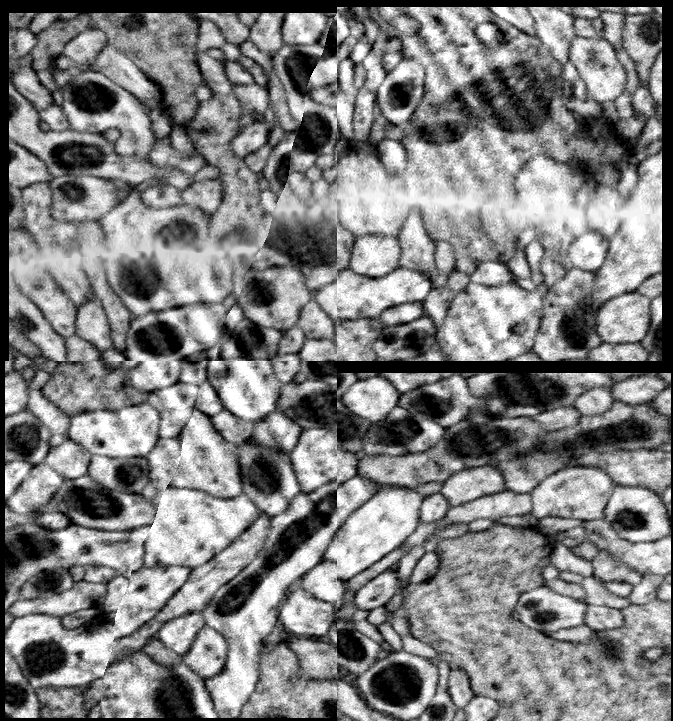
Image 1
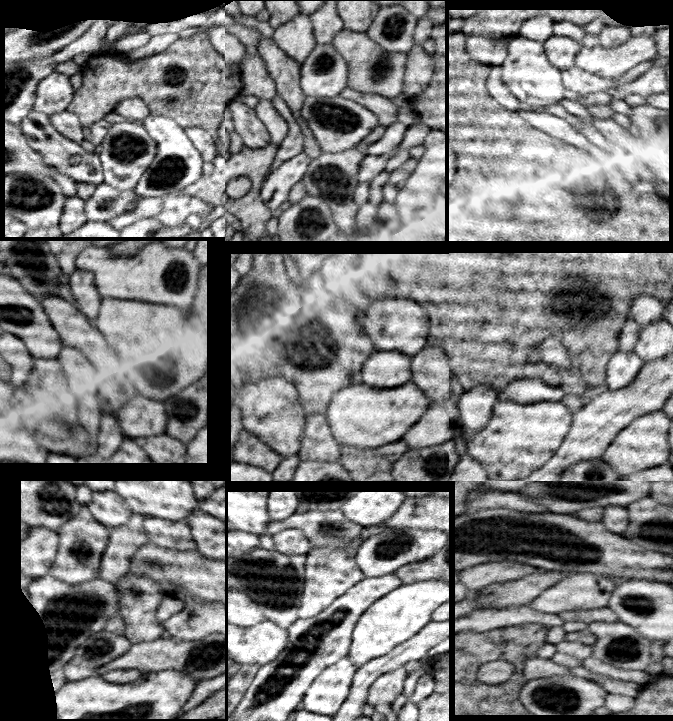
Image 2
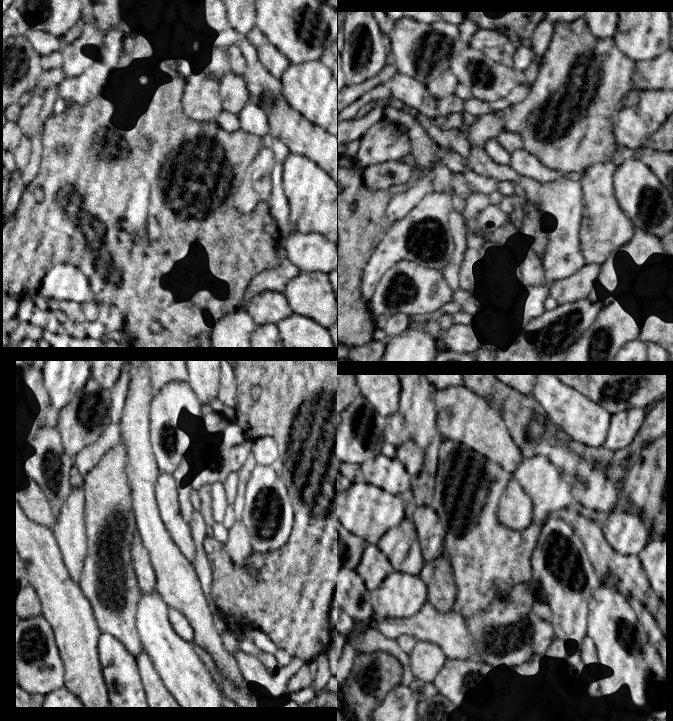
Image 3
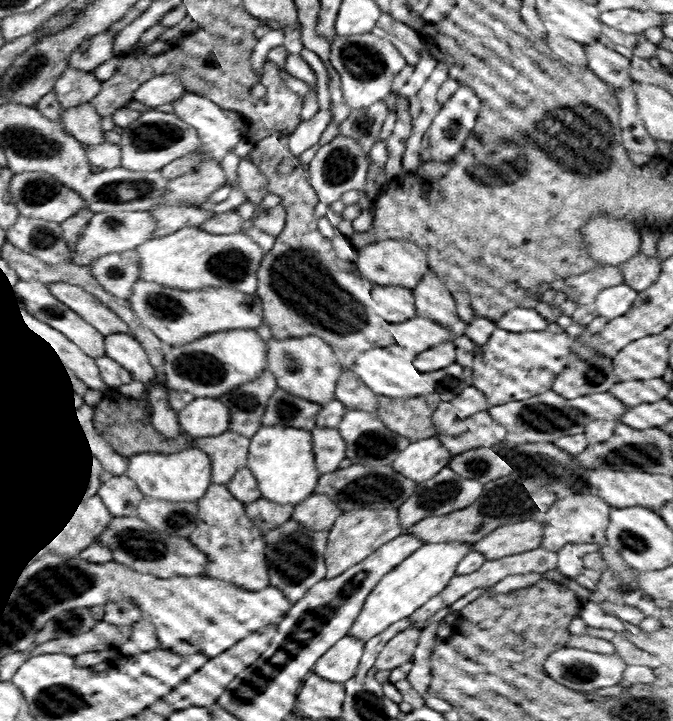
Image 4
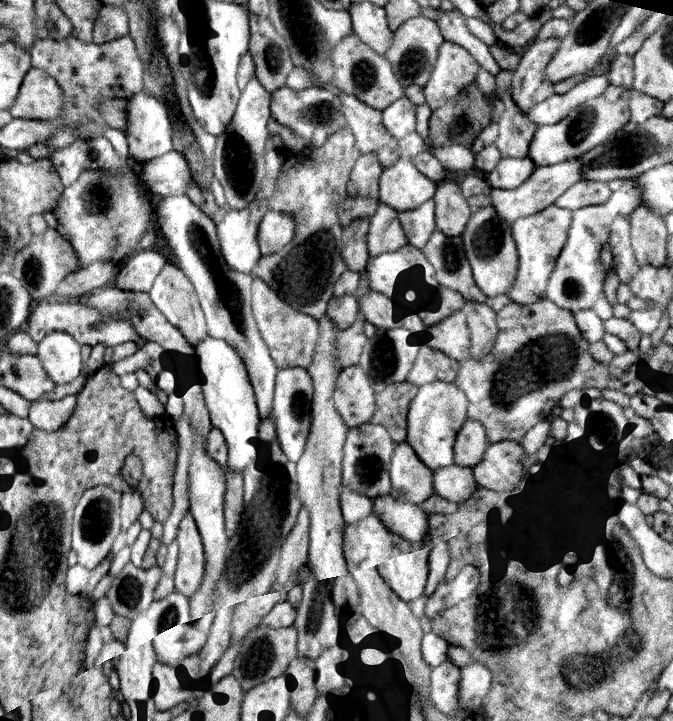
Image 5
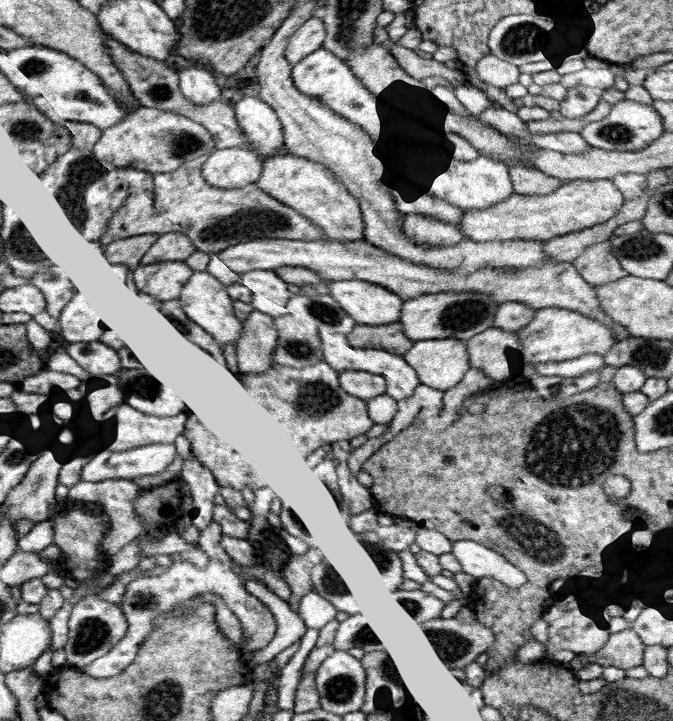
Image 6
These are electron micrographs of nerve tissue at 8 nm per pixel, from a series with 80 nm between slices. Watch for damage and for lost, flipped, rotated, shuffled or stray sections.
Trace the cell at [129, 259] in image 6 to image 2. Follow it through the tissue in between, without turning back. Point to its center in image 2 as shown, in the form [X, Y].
[172, 535]

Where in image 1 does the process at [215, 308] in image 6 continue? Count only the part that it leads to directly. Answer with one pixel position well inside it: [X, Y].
[242, 374]

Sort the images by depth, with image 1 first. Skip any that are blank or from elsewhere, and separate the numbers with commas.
1, 4, 2, 5, 3, 6

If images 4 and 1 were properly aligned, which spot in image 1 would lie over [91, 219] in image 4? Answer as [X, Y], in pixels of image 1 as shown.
[50, 183]

